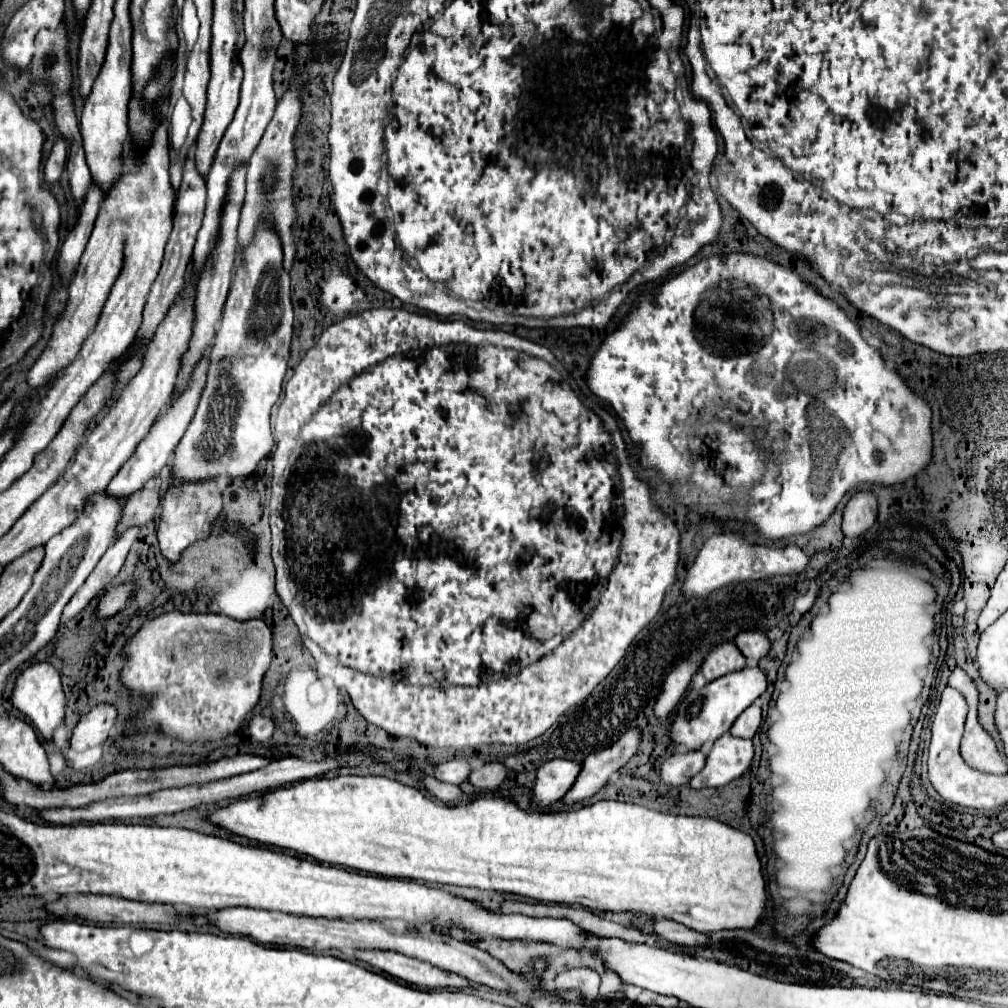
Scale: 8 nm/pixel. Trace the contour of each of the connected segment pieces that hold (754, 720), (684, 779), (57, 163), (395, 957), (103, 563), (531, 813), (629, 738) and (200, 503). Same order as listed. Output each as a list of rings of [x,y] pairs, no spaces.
[[[754,703],[754,705],[750,705],[750,707],[734,721],[730,733],[732,733],[734,737],[752,739],[754,733],[758,731],[760,723],[762,723],[762,707],[760,707],[760,703]]]
[[[702,749],[698,751],[680,751],[670,755],[662,767],[662,781],[668,785],[688,785],[692,775],[696,775],[698,771],[702,771],[706,763],[706,753]]]
[[[60,137],[54,143],[52,153],[50,153],[50,157],[46,159],[46,165],[44,165],[44,177],[46,177],[48,183],[54,183],[54,181],[60,179],[60,175],[64,171],[66,155],[68,155],[68,141],[66,141],[66,137]]]
[[[358,949],[354,957],[396,977],[406,981],[408,985],[416,985],[420,989],[462,989],[468,987],[468,981],[462,975],[444,971],[434,967],[432,963],[418,961],[414,957],[396,953],[396,951],[380,951],[380,949]]]
[[[130,527],[112,543],[112,547],[108,547],[108,551],[98,561],[96,569],[88,575],[84,585],[76,591],[76,595],[64,607],[62,619],[72,619],[72,615],[78,615],[90,603],[90,599],[98,597],[106,587],[112,585],[114,577],[118,575],[120,567],[126,561],[126,555],[128,555],[132,543],[136,541],[136,535],[138,535],[138,527]]]
[[[338,775],[332,779],[306,779],[294,783],[290,787],[274,789],[264,793],[262,797],[254,799],[238,799],[226,807],[218,807],[214,813],[206,817],[208,823],[226,829],[232,835],[258,841],[264,845],[290,849],[302,855],[310,855],[316,861],[328,865],[340,865],[364,873],[376,873],[382,877],[396,877],[396,879],[414,879],[414,881],[428,881],[428,883],[448,883],[448,885],[464,885],[476,889],[492,889],[492,891],[506,891],[516,893],[534,901],[544,903],[562,903],[562,905],[580,905],[592,911],[630,911],[630,913],[644,913],[652,917],[672,919],[686,927],[692,927],[700,933],[714,933],[724,929],[754,929],[766,911],[766,889],[764,889],[764,875],[762,875],[762,861],[756,853],[756,845],[752,837],[740,829],[734,829],[718,819],[710,817],[688,817],[688,815],[670,815],[660,811],[650,811],[642,805],[622,803],[622,801],[596,801],[592,805],[568,811],[536,811],[536,809],[520,809],[516,801],[506,797],[476,797],[464,805],[448,807],[446,803],[426,799],[422,791],[416,787],[402,785],[388,777],[358,777],[358,775]]]
[[[630,727],[610,747],[590,753],[584,759],[584,767],[582,767],[572,791],[568,791],[568,795],[564,797],[564,803],[572,805],[576,801],[582,801],[582,799],[598,793],[598,789],[602,789],[606,785],[606,781],[612,777],[612,773],[616,773],[620,767],[624,767],[630,761],[630,757],[638,751],[640,739],[642,739],[642,729]]]
[[[176,477],[168,479],[168,487],[162,493],[162,517],[160,517],[160,527],[158,527],[158,541],[160,541],[160,551],[168,559],[170,565],[178,563],[180,553],[200,541],[206,539],[212,533],[212,525],[216,517],[222,511],[222,495],[218,491],[216,479],[200,479],[200,481],[182,481]]]

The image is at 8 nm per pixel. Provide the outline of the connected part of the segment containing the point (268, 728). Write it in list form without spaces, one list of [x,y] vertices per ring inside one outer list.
[[[252,715],[248,727],[250,727],[250,735],[256,741],[266,741],[274,733],[274,721],[270,717],[264,717],[264,715]]]

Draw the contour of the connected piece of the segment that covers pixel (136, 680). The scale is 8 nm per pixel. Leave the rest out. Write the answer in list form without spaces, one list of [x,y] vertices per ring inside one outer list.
[[[172,613],[146,621],[124,649],[128,661],[120,681],[134,695],[154,695],[144,727],[158,723],[164,733],[186,743],[236,733],[260,699],[262,677],[272,657],[270,629],[264,621],[236,621],[214,613]]]

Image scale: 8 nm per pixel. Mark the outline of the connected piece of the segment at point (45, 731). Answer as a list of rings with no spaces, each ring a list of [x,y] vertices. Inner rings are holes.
[[[38,661],[28,665],[18,677],[16,677],[16,685],[14,685],[14,693],[12,693],[12,703],[14,707],[24,715],[24,719],[28,723],[34,725],[34,729],[46,739],[52,739],[54,729],[64,721],[64,691],[62,691],[62,683],[60,683],[60,673],[48,663],[48,661]]]

